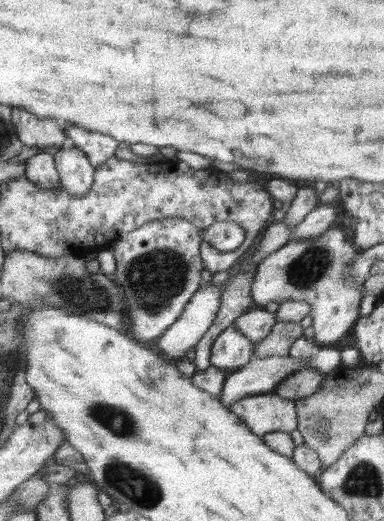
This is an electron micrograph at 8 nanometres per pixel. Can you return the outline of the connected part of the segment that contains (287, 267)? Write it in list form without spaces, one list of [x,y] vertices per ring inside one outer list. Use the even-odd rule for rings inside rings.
[[[333,224],[317,238],[293,240],[283,248],[269,255],[257,269],[252,296],[256,307],[263,308],[269,302],[283,305],[288,300],[303,301],[311,305],[310,327],[314,329],[313,338],[318,344],[337,342],[357,320],[361,290],[355,282],[345,282],[347,262],[357,257],[357,250],[347,242],[345,232]]]

